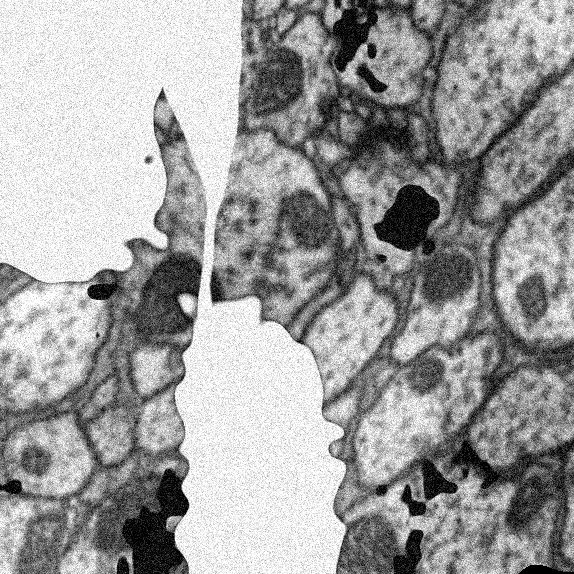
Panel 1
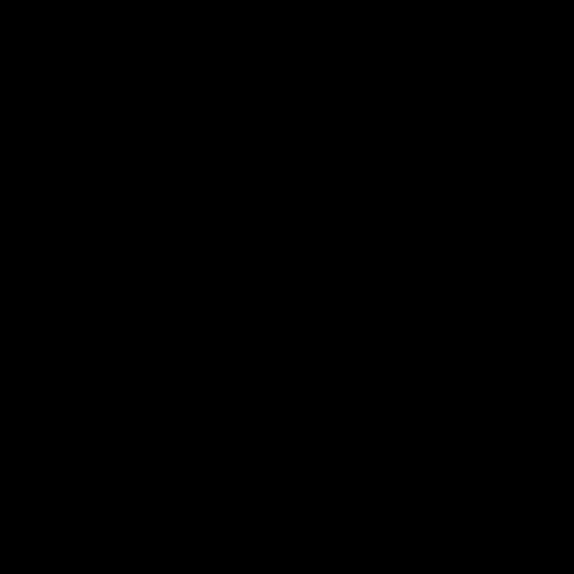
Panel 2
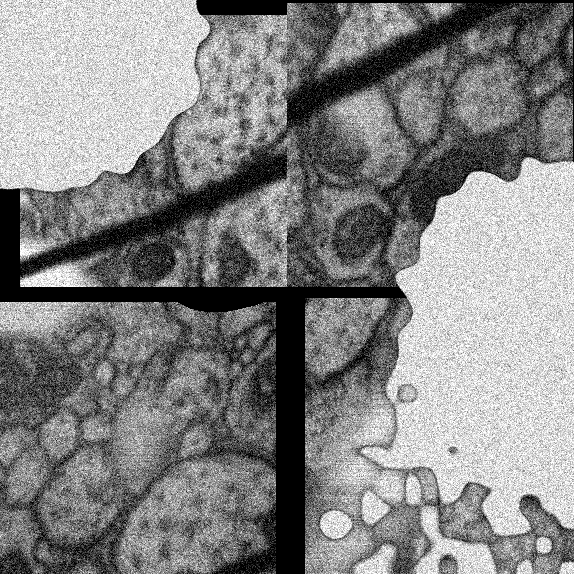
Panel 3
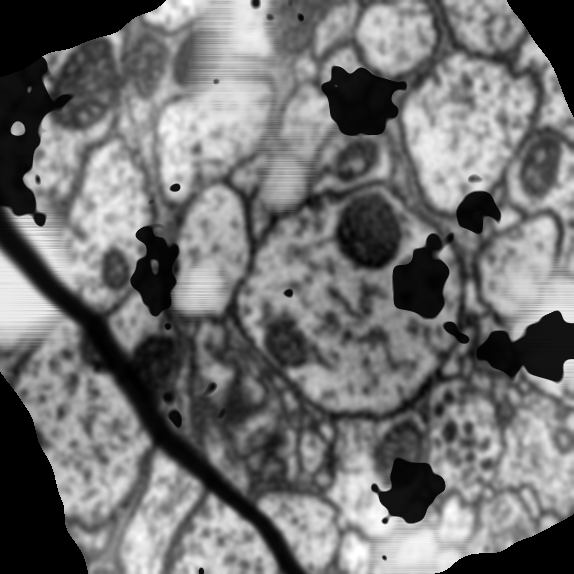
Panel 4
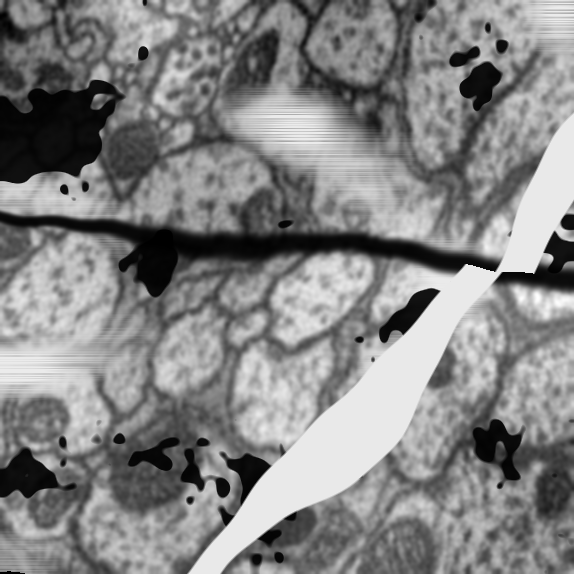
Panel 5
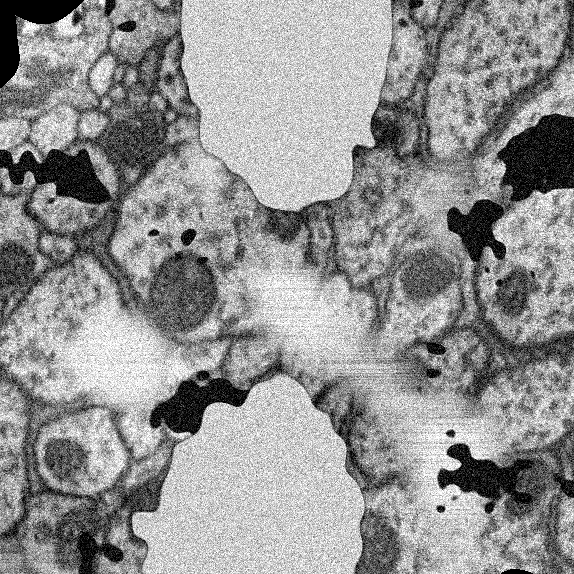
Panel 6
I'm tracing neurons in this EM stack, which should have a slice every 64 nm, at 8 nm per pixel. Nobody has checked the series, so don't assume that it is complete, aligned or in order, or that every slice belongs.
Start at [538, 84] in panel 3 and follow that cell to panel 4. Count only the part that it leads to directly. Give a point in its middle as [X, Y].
[246, 176]

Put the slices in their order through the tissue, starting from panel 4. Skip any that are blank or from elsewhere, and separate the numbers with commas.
4, 1, 6, 5, 3

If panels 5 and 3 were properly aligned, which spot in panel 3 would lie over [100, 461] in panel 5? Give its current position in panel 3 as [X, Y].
[399, 195]

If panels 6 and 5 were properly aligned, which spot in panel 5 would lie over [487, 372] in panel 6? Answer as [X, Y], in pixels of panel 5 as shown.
[504, 359]

